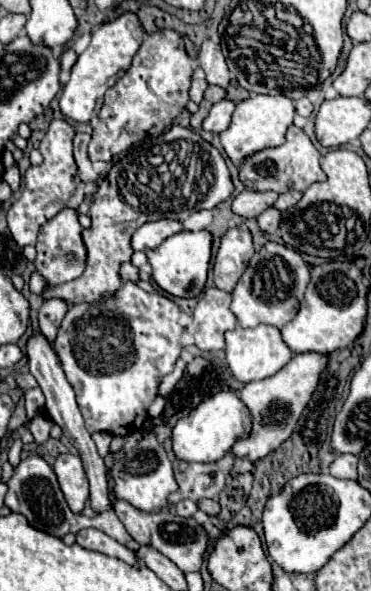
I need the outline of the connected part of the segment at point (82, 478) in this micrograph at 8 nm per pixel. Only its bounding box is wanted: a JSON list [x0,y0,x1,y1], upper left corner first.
[52,453,88,513]

